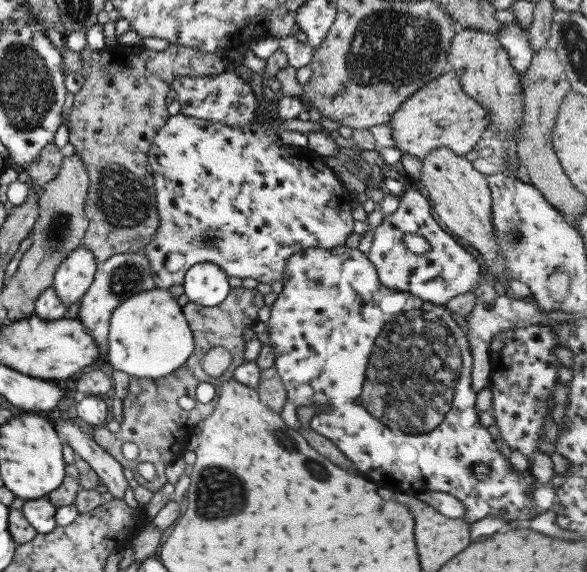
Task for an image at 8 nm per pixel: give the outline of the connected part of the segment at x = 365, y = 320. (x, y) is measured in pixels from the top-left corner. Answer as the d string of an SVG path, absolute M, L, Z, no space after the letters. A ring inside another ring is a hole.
M348 246L328 250L308 248L302 252L293 253L287 259L281 281L283 289L271 305L271 316L266 322L266 330L270 336L269 345L275 351L273 367L277 369L287 391L287 398L280 415L288 428L295 430L300 428L296 414L298 407L324 405L326 408L312 417L310 427L316 430L316 433L330 438L330 441L339 447L341 452L354 463L355 467L364 473L370 481L374 481L378 487L388 487L396 494L403 493L411 496L416 496L422 492L449 493L464 504L465 521L470 524L490 516L496 519L524 523L524 521L530 521L539 515L531 498L533 486L536 485L536 479L531 470L529 468L522 472L514 470L511 463L500 452L500 444L488 432L488 428L481 424L480 411L475 406L477 393L471 384L473 364L471 345L462 328L452 319L452 312L442 305L426 302L410 292L401 292L384 287L380 283L374 264L367 258L367 254L362 253L358 248L352 249ZM479 463L485 463L490 467L489 477L486 479L476 479L471 472L471 467Z

